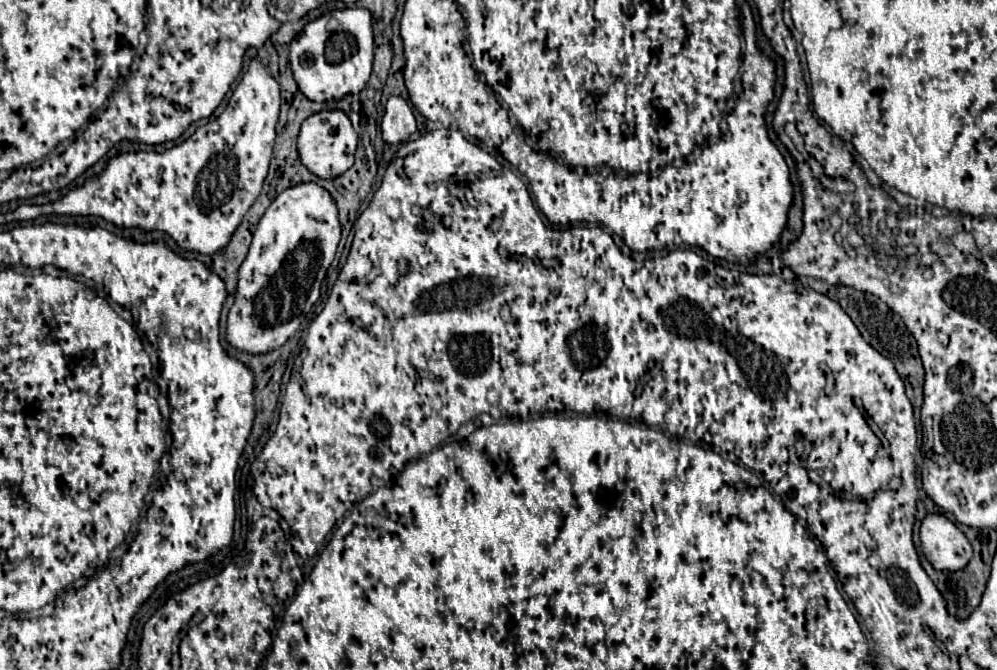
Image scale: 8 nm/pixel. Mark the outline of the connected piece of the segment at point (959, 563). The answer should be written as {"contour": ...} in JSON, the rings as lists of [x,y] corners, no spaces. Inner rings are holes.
{"contour":[[[929,514],[921,524],[923,554],[935,570],[955,572],[973,558],[973,548],[965,534],[945,516]]]}

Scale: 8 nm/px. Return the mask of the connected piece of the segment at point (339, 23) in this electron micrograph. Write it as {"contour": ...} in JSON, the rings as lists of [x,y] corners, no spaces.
{"contour":[[[345,8],[309,22],[291,42],[291,70],[299,90],[313,102],[341,100],[365,88],[373,64],[373,20],[365,8]]]}

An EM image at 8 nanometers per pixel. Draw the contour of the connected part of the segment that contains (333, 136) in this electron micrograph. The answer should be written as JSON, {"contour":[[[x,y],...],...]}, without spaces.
{"contour":[[[341,110],[317,112],[301,124],[299,134],[299,158],[305,168],[323,180],[333,180],[347,172],[353,166],[353,156],[357,148],[357,132],[351,126],[351,120]]]}

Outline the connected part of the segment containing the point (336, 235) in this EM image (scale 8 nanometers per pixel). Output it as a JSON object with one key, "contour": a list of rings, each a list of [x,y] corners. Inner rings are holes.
{"contour":[[[315,182],[297,184],[281,192],[263,214],[253,234],[249,254],[239,268],[235,302],[227,314],[227,342],[237,350],[243,350],[253,356],[281,348],[299,330],[303,318],[311,310],[313,302],[319,298],[319,288],[327,268],[335,258],[339,238],[341,238],[339,212],[329,192],[325,192]]]}

